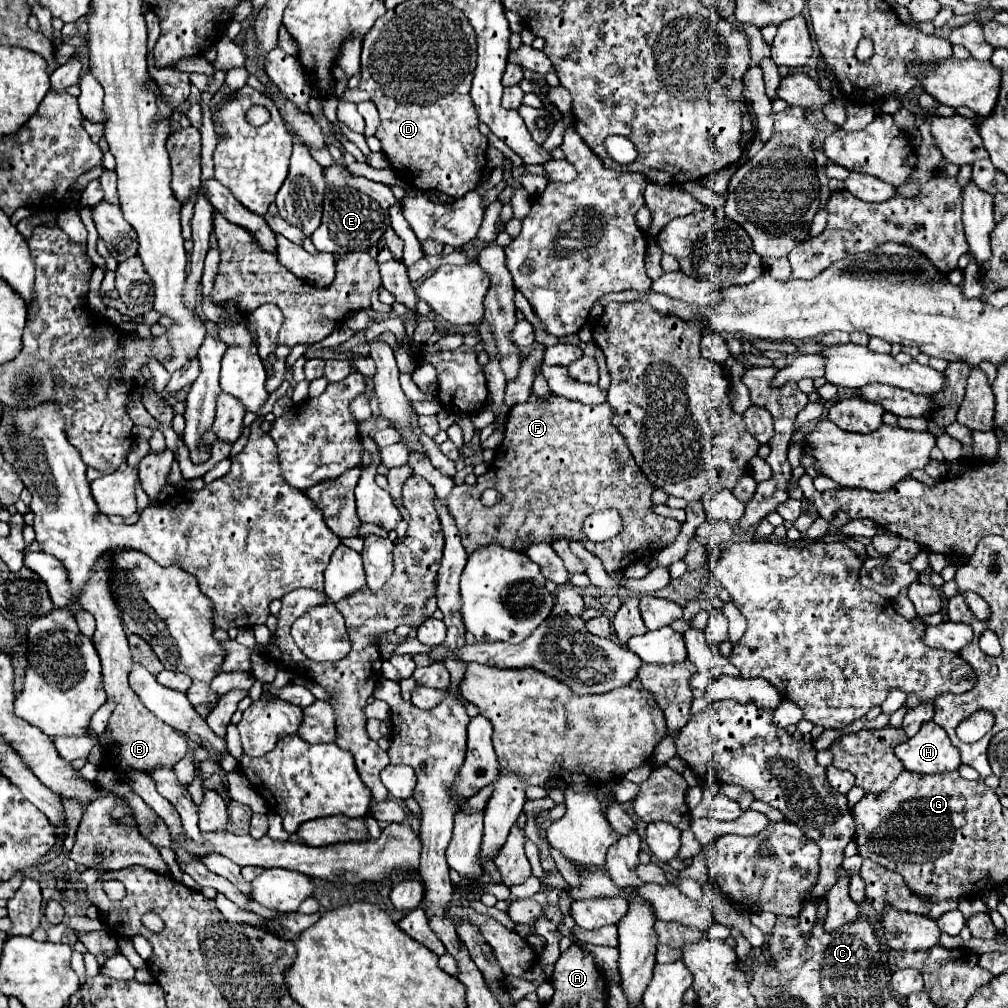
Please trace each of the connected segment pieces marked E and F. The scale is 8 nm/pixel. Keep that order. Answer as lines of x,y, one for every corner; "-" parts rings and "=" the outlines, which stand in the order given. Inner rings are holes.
330,165
324,169
328,183
328,193
324,197
324,215
322,225
312,233
312,243
318,251
328,253
350,253
350,251
368,251
376,241
382,239
384,227
388,227
388,209
392,205
404,205
404,199
396,199
388,185
370,181
366,177
352,177
346,167
=
532,395
524,405
516,405
510,409
506,425
504,425
504,441
498,447
498,457
490,463
488,471
478,477
474,485
456,485
448,495
448,511
456,521
456,527
462,537
462,545
466,553
474,553
474,549
498,543
506,549
520,551
534,543
552,543
556,539
580,541
592,555
596,555
608,573
616,573
626,569
636,559
652,555
668,545
672,545
682,529
682,523
672,517
662,517
650,511
650,495
652,483
640,473
622,433
612,425
612,407
604,401
600,405
584,405
580,401
568,401
564,397
550,395
548,399
538,399
-
494,487
502,493
502,501
494,507
484,507
480,503
480,489
-
616,507
622,515
628,517
628,527
614,539
592,543
582,533
582,521
586,515
598,509

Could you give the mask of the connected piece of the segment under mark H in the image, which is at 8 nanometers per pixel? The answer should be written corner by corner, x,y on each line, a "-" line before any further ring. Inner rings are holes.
934,721
924,723
912,739
900,743
896,757
908,771
922,775
956,771
960,767
960,753

